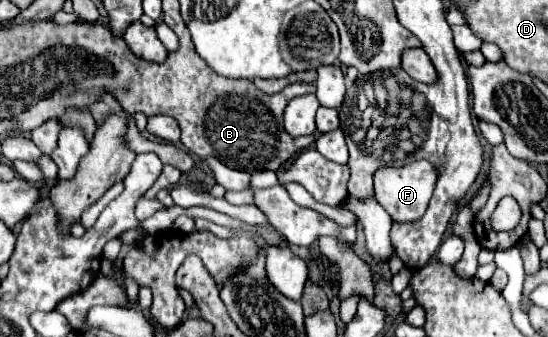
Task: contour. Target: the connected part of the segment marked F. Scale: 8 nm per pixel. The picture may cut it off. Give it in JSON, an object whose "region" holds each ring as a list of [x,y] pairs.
{"region":[[[416,161],[406,167],[384,167],[374,175],[374,191],[376,201],[386,209],[386,213],[402,223],[402,221],[416,221],[424,215],[428,201],[432,197],[436,183],[436,169],[428,161]]]}

